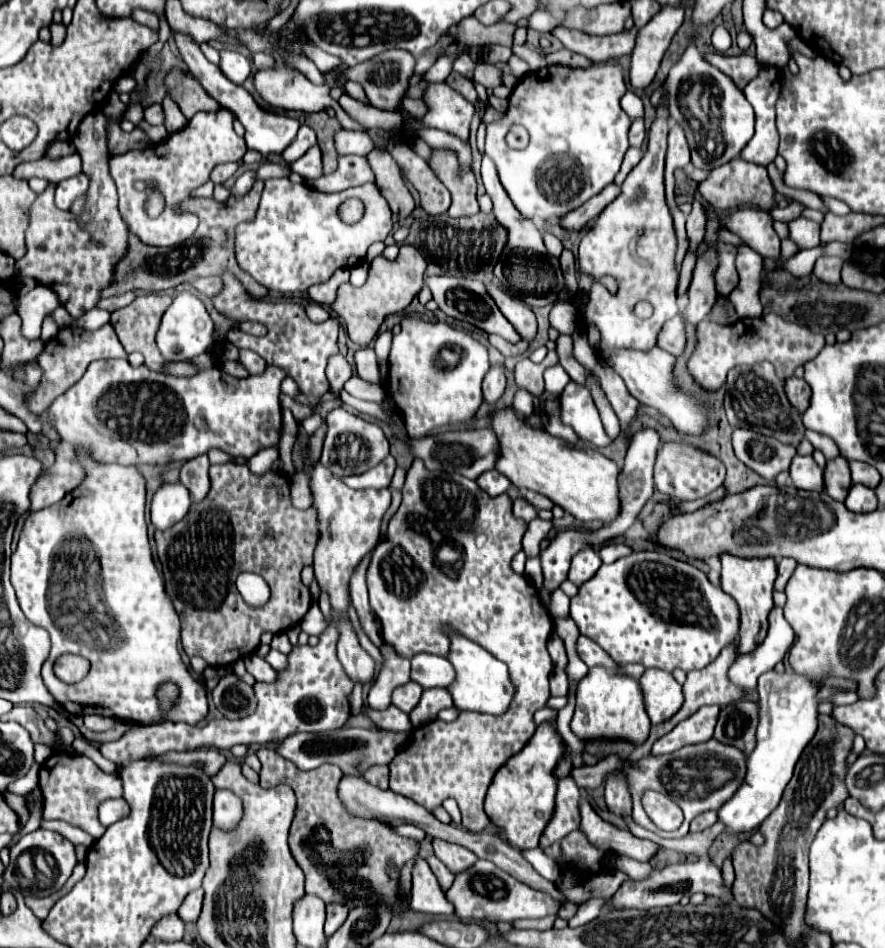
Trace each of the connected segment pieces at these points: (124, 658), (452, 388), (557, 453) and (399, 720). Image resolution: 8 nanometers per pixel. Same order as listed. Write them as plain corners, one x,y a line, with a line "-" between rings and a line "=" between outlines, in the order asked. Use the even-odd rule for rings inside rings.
86,456
82,464
86,468
84,482
66,494
62,502
32,512
26,518
18,548
12,554
12,586
20,608
32,624
46,628
52,640
50,656
42,666
44,684
70,714
98,714
124,722
152,724
160,714
156,688
170,680
178,684
180,698
168,714
168,720
198,724
208,714
206,690
190,676
178,652
180,616
152,560
144,520
144,478
132,466
96,464
-
60,542
66,544
56,554
52,568
52,550
-
100,568
104,574
104,602
108,602
112,616
108,616
106,604
102,602
-
112,618
116,618
120,630
116,630
-
66,652
90,660
88,676
76,684
64,684
52,672
54,660
=
404,318
402,330
392,338
390,350
390,398
402,412
410,438
424,438
434,428
468,422
482,404
482,380
490,370
488,348
474,340
468,332
456,330
446,322
430,322
420,318
=
494,410
492,428
500,440
502,454
496,468
518,488
534,490
580,522
598,520
610,524
620,514
618,474
620,468
592,448
574,448
546,430
532,430
516,410
=
390,706
390,708
382,710
382,712
376,712
376,710
368,708
368,716
374,720
376,726
382,726
386,730
394,730
394,732
408,732
408,730
412,730
412,722
410,722
408,714
398,710
396,706

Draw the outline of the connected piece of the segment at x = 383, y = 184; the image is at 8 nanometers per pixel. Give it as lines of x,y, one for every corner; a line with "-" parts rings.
374,148
366,158
376,176
374,180
376,186
380,188
380,192
384,194
384,198
392,208
394,222
400,222
412,212
414,204
412,204
412,194
402,182
398,164
392,160
392,156
386,150
378,150
378,148

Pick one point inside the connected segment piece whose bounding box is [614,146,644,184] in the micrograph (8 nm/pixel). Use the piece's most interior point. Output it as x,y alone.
633,156

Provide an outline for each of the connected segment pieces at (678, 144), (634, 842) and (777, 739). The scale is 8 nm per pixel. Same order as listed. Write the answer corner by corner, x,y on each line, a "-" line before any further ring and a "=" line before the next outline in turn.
672,126
668,134
668,154
666,154
666,168
676,170
684,168
690,162
690,148
684,136
684,130
680,126
=
586,800
580,802
578,830
588,838
588,842
592,846
606,850
606,852
626,854
640,862
648,862
658,850
658,844
654,844
650,840
640,840
640,838
632,836
628,830
620,830
620,828
612,826
610,822
604,822
=
770,670
760,676
760,684
756,688
760,696
756,748
746,760
748,772
742,786
718,810
718,820
726,826
726,834
740,834
758,828
780,804
782,792
792,778
794,766
818,728
818,706
822,702
818,700
818,690
820,684
830,678
834,676
832,674
812,676
794,670
786,670
786,672

